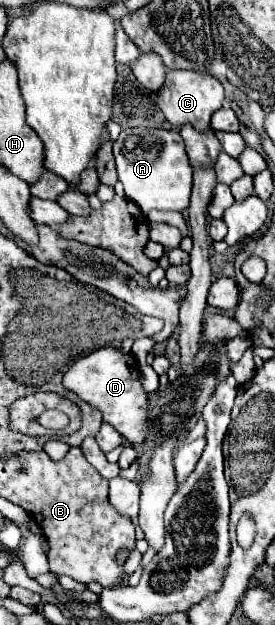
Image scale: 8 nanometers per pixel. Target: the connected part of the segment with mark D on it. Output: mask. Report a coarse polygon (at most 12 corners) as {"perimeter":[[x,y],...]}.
{"perimeter":[[99,348],[63,386],[129,444],[149,436],[149,394],[131,354]]}

